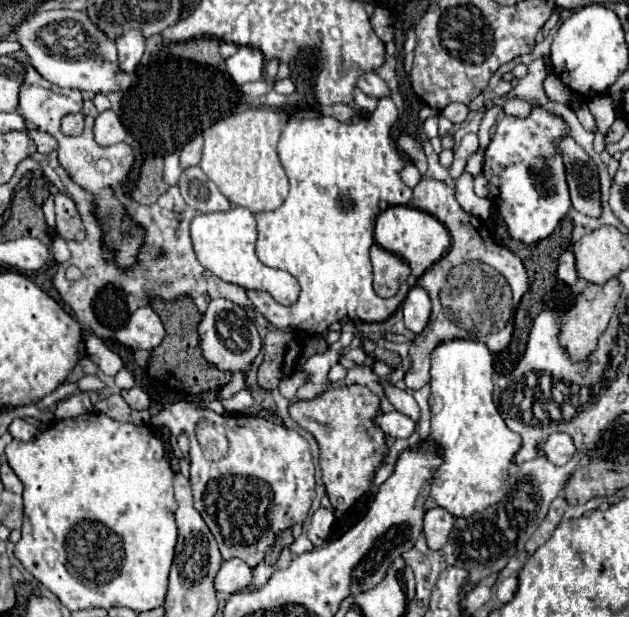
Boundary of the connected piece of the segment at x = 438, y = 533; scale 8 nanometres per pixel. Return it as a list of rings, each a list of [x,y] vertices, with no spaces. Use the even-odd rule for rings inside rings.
[[[430,509],[424,517],[424,535],[428,541],[428,547],[438,551],[446,545],[448,535],[452,531],[454,517],[446,509]]]

